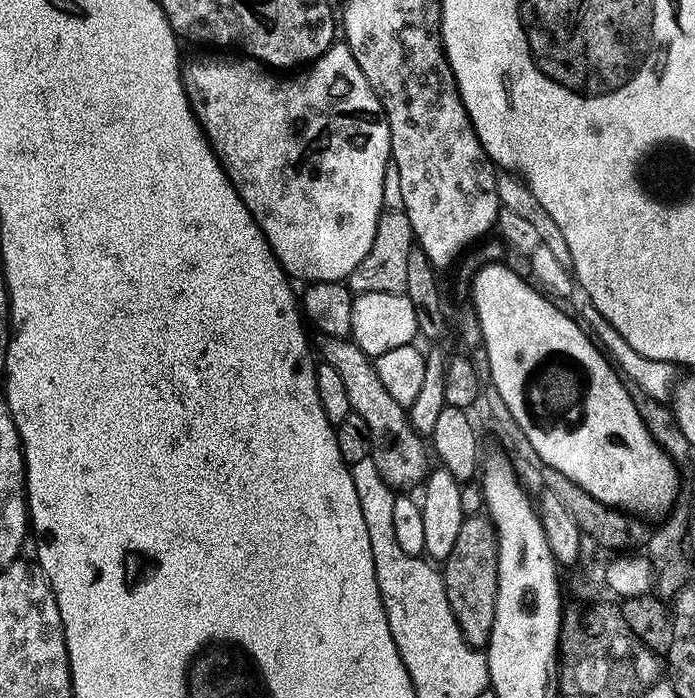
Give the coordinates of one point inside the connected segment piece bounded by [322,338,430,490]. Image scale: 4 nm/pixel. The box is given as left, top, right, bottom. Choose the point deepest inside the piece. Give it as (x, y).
(401, 454)

